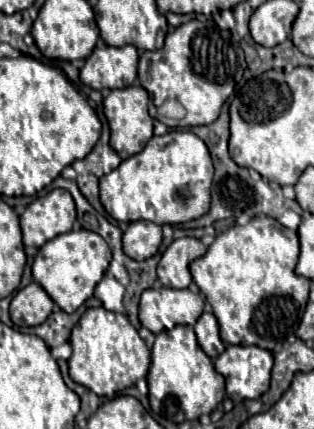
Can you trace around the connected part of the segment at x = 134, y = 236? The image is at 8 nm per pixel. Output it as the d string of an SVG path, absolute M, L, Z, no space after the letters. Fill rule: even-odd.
M144 220L132 222L122 238L124 252L138 262L152 258L158 252L160 242L162 242L162 228L154 222Z

